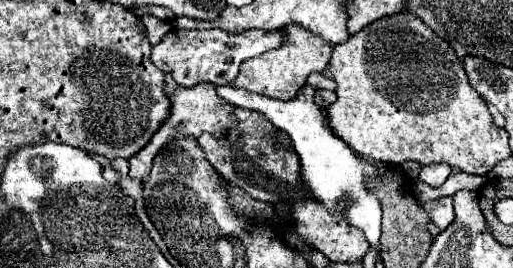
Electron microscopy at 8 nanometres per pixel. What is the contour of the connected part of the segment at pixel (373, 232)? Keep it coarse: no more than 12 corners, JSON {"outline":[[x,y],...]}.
{"outline":[[235,86],[217,94],[291,136],[301,188],[380,243],[377,168],[329,130],[303,86],[291,100]]}

